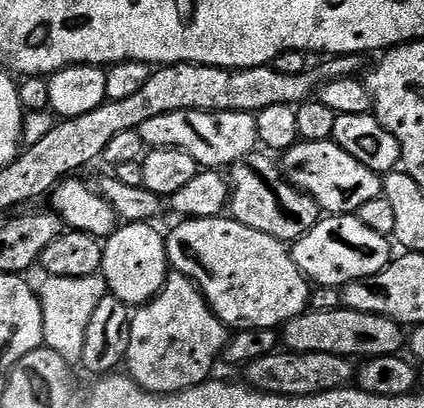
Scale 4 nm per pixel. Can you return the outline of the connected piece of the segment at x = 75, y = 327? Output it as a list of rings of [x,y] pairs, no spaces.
[[[99,274],[88,278],[46,276],[43,281],[38,292],[38,300],[42,303],[43,345],[60,354],[60,358],[71,362],[81,361],[84,338],[88,334],[88,322],[92,322],[92,313],[108,294],[106,279]]]

